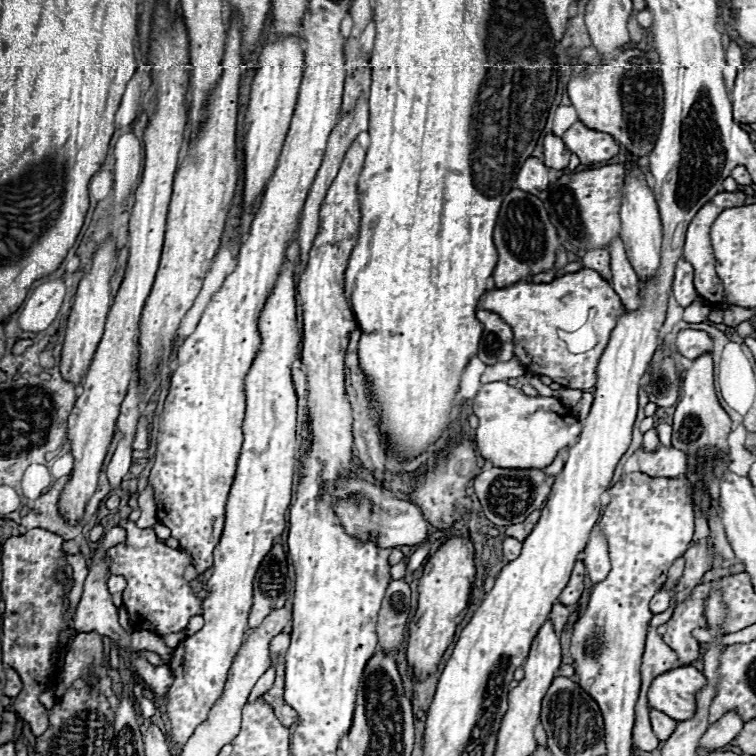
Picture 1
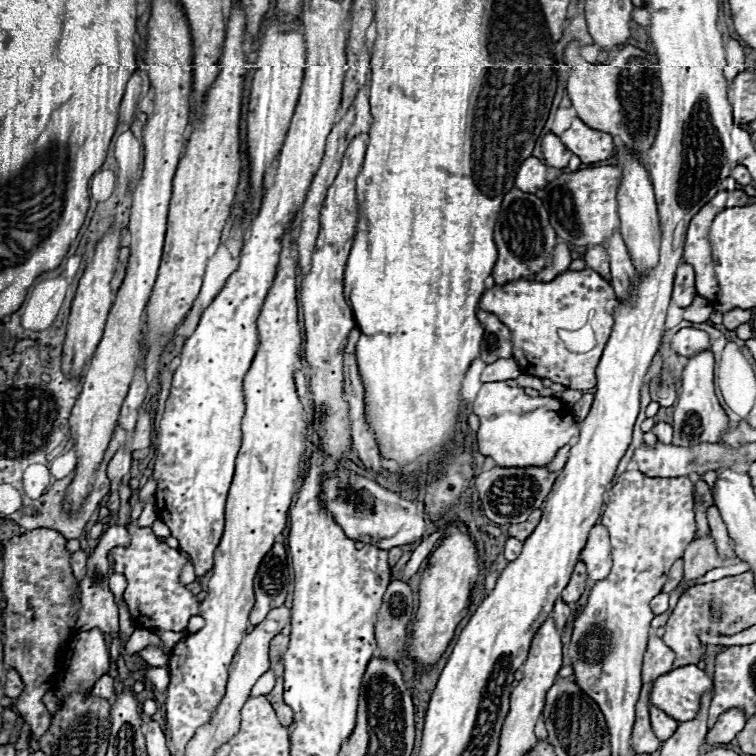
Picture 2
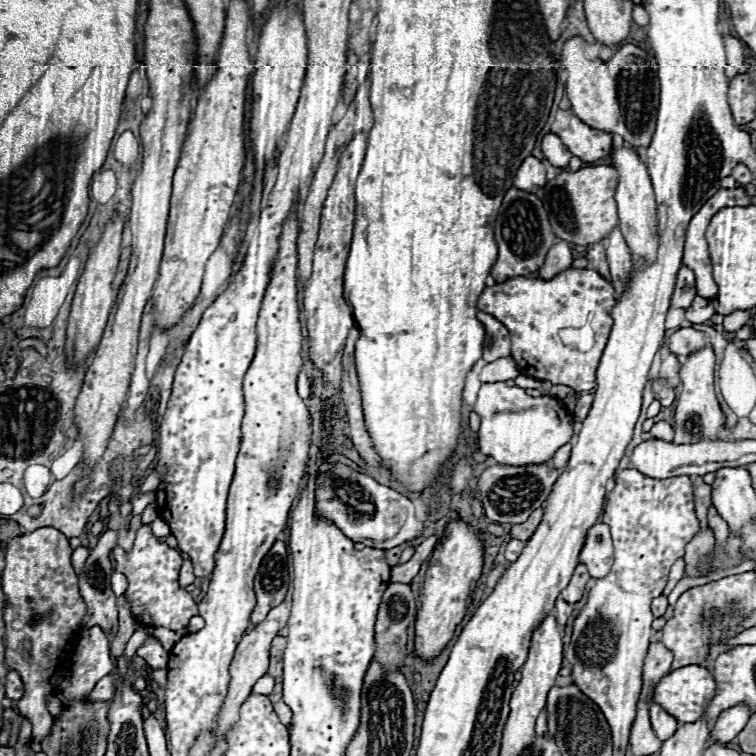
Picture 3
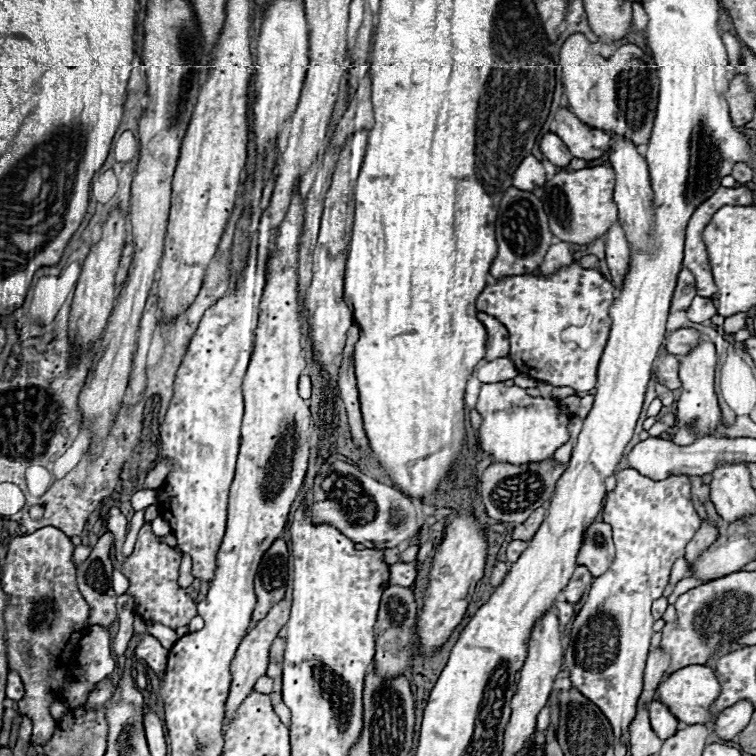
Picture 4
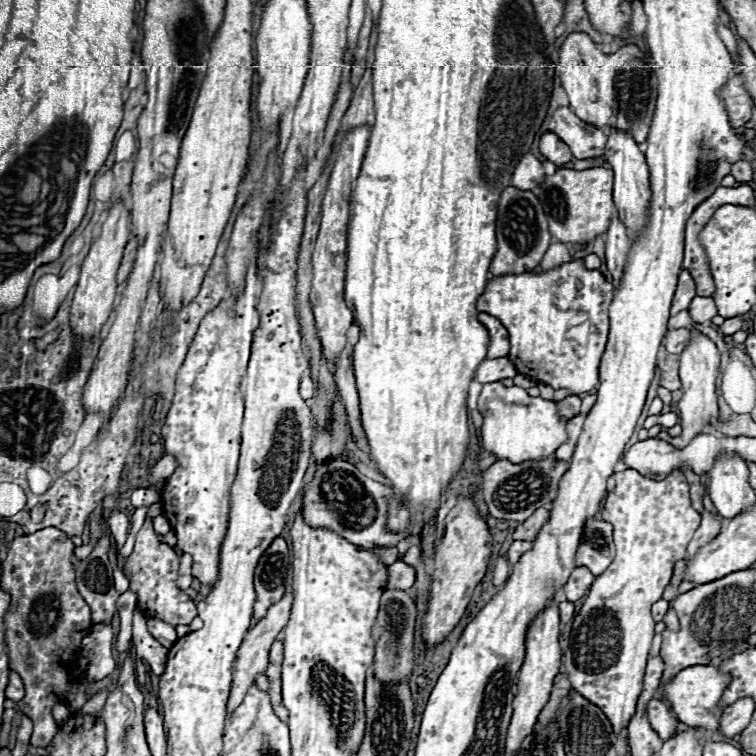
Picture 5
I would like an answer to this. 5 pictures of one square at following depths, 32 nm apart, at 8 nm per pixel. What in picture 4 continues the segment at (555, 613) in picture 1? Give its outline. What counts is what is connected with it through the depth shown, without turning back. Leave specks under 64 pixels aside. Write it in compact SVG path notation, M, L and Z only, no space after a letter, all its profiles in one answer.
M558 600L558 602L556 602L556 608L558 608L558 620L560 620L560 624L562 624L562 626L568 624L568 620L570 620L572 614L574 614L574 606L572 606L570 602L566 602L566 600Z

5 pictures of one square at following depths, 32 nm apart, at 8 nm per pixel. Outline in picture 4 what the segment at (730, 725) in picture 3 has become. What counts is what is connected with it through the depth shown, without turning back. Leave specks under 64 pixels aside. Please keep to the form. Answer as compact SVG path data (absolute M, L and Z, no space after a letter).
M750 700L736 702L734 706L730 706L730 708L720 712L720 716L716 720L716 730L714 732L722 740L732 740L750 722L750 712L754 712L754 706L752 706Z

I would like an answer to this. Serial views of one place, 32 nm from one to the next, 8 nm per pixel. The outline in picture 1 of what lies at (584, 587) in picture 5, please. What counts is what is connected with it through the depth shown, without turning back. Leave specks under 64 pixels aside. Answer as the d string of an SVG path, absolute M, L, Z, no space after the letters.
M578 560L576 566L574 566L574 572L572 572L572 576L570 576L568 586L566 586L566 588L562 590L562 594L560 594L560 602L566 604L566 606L576 604L578 598L582 596L582 592L584 592L584 580L586 580L586 568L584 568L584 564Z

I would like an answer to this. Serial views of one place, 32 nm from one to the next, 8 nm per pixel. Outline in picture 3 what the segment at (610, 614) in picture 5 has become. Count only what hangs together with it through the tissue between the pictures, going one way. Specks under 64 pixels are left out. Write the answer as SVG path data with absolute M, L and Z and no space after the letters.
M636 469L622 470L616 474L616 486L612 492L608 492L608 500L606 500L606 508L602 512L602 522L610 526L610 532L612 532L612 540L614 540L614 564L612 564L612 570L604 576L604 578L598 578L596 584L592 586L592 590L588 592L588 602L586 606L580 610L580 614L576 616L574 620L574 632L572 632L572 642L568 644L568 650L566 650L566 660L568 660L568 668L572 670L572 682L590 698L594 700L594 704L598 704L598 708L604 712L608 724L610 724L610 730L612 730L612 740L614 740L614 748L628 748L628 736L630 736L630 726L634 722L634 716L636 716L636 702L638 702L638 696L640 696L640 690L642 690L642 668L644 668L644 658L646 658L646 652L648 652L648 646L650 646L650 636L652 636L652 612L650 612L650 604L654 598L658 598L668 582L668 572L670 572L670 566L684 556L684 546L694 538L694 534L700 530L700 524L698 524L698 518L696 518L696 512L694 512L694 502L692 502L692 482L688 476L672 476L672 478L666 478L666 480L652 480L648 476L644 476Z

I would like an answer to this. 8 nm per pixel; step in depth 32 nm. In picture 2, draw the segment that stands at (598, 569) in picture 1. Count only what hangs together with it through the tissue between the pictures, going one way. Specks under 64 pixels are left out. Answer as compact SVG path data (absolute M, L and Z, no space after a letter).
M596 524L590 530L588 542L580 554L580 562L586 564L588 574L592 580L602 580L608 576L612 568L612 546L610 546L610 536L608 530L602 524Z

